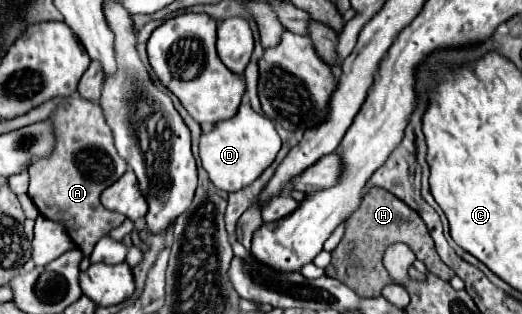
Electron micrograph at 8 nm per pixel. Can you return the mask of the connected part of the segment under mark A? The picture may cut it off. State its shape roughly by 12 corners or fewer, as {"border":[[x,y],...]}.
{"border":[[91,62],[49,116],[29,198],[85,256],[125,220],[99,194],[127,170]]}

